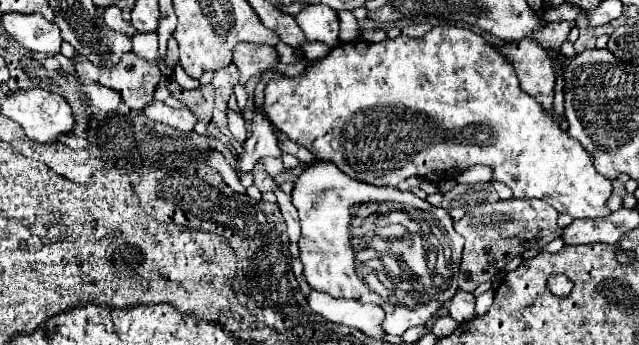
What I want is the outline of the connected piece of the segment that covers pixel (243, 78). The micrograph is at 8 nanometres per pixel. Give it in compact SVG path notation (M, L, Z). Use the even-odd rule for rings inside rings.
M237 44L233 48L231 62L239 70L239 82L245 86L251 76L279 64L279 56L275 48L267 44Z

